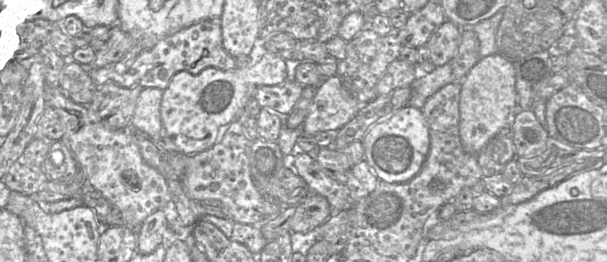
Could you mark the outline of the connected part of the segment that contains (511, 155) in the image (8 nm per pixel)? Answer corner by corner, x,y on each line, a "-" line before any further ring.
507,124
477,154
483,176
502,173
505,165
515,158
512,124

